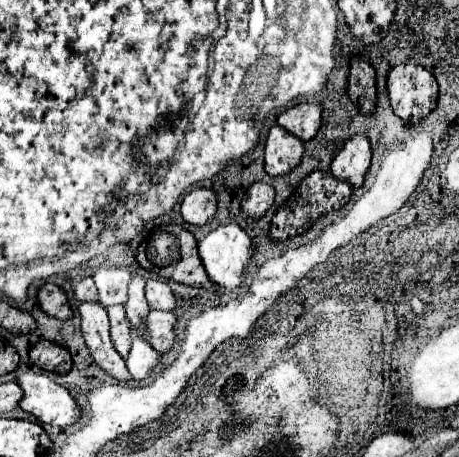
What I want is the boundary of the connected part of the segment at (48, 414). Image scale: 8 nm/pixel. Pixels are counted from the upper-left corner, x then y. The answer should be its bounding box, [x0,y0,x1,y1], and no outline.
[16,371,80,427]

